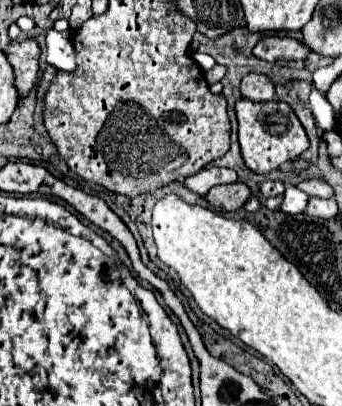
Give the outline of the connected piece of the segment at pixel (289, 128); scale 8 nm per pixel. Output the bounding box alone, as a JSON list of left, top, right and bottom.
[236,98,308,174]

